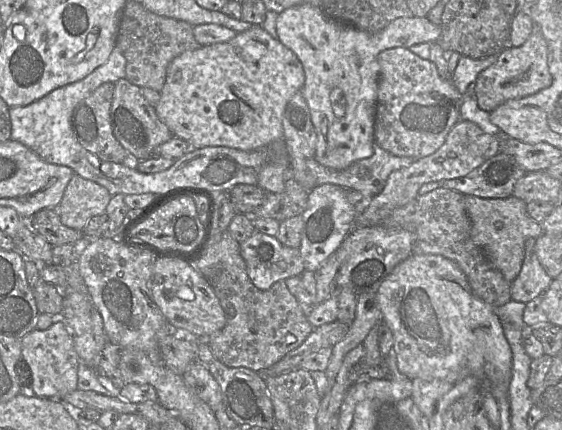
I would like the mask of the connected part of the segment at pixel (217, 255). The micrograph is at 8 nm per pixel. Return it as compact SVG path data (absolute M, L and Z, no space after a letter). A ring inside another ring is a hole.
M228 230L221 235L218 242L208 244L194 265L213 288L226 314L227 322L222 330L209 338L199 338L206 339L213 355L224 365L245 367L254 372L263 373L300 346L314 329L307 319L307 309L290 293L284 281L275 282L268 290L260 290L252 283L240 253L240 243Z

